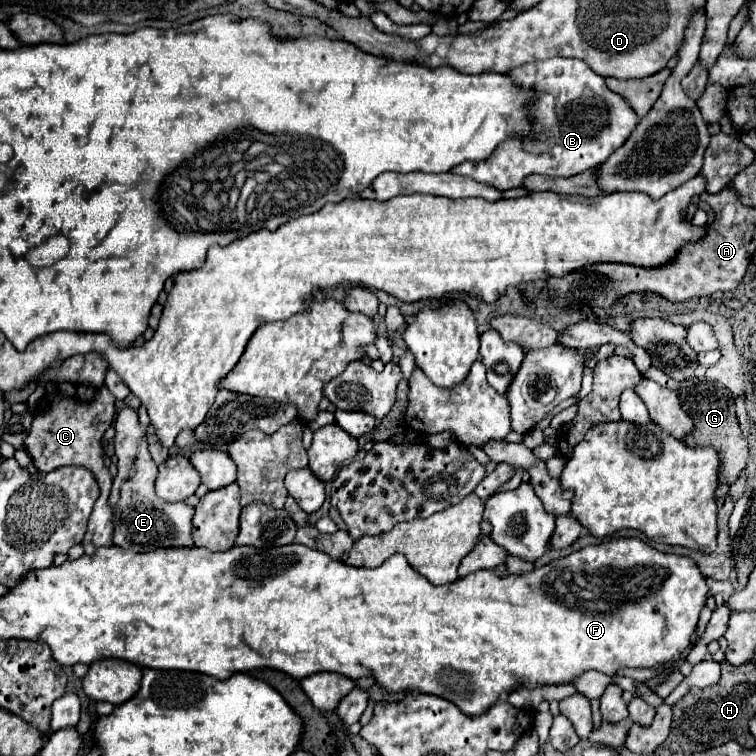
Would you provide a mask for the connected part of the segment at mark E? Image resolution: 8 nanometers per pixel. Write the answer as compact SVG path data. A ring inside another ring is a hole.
M122 408L116 414L116 436L114 448L118 460L118 474L112 482L110 506L114 514L114 538L112 542L124 550L132 552L148 552L154 548L178 548L178 546L194 546L192 542L192 514L194 508L184 502L166 502L156 496L154 480L158 474L158 466L154 464L146 434L138 424L138 414L132 408Z

